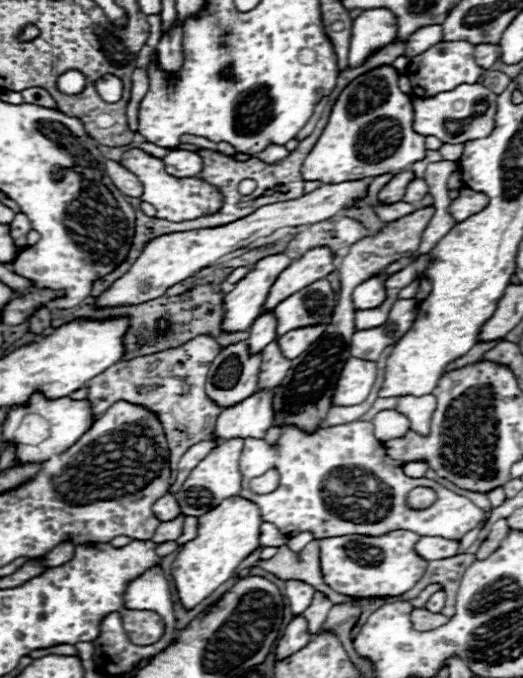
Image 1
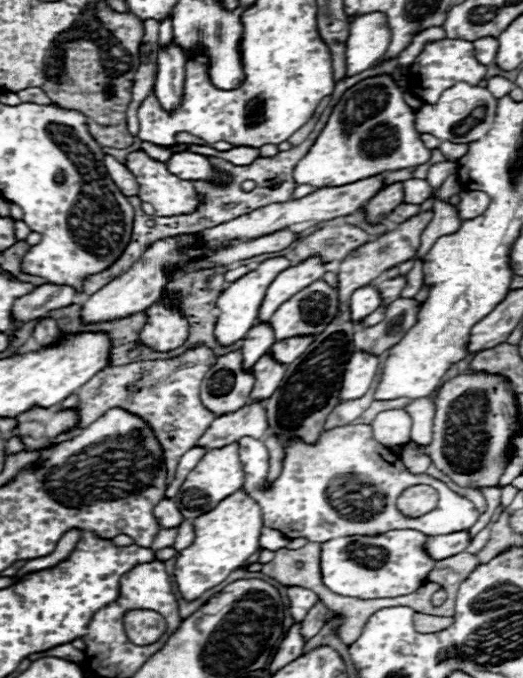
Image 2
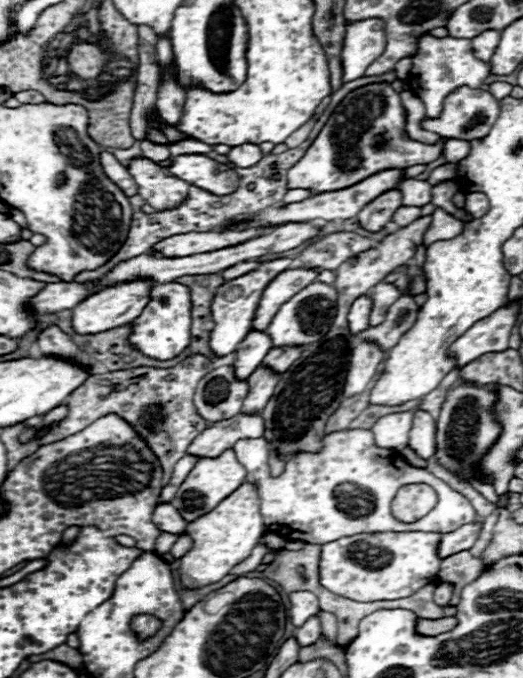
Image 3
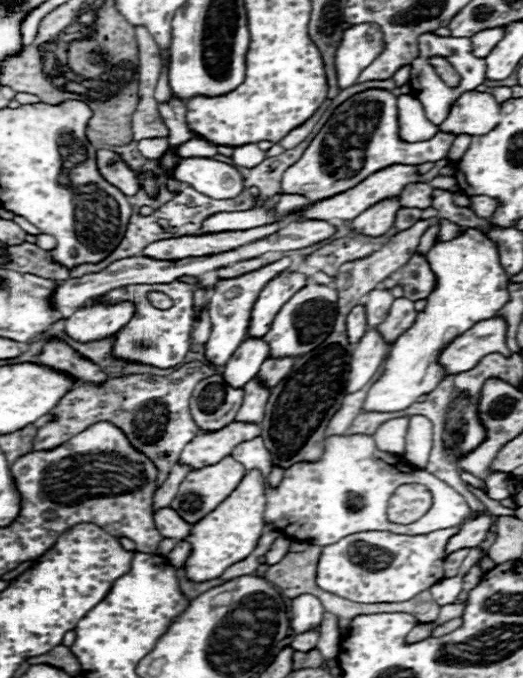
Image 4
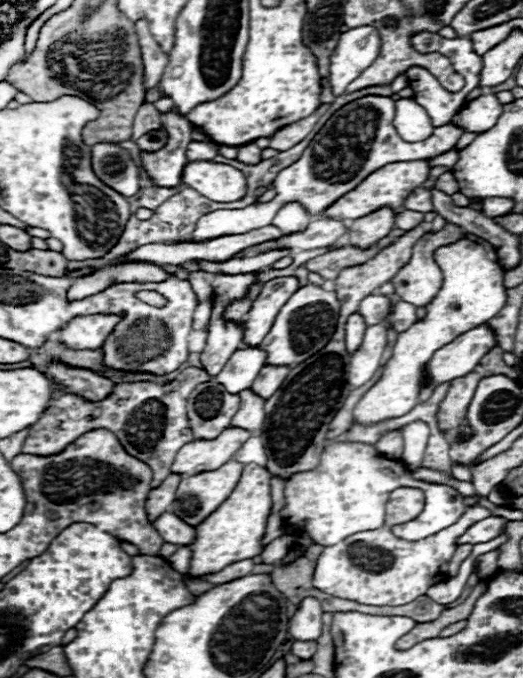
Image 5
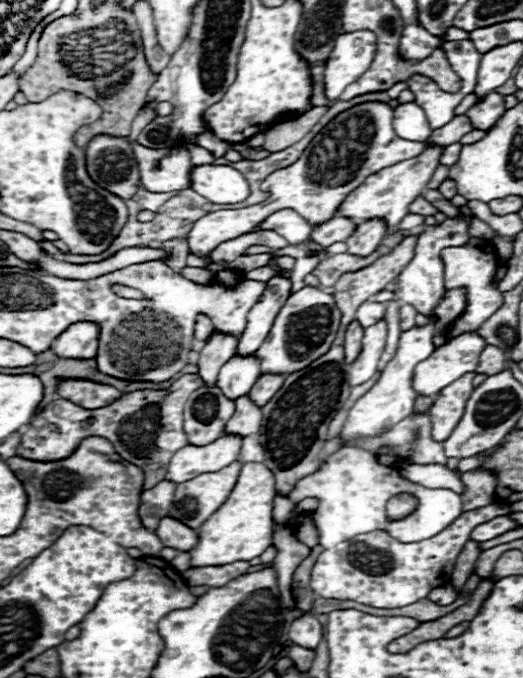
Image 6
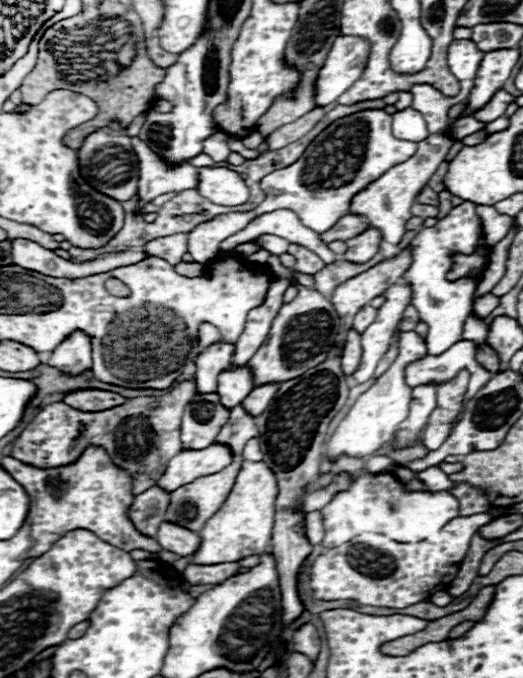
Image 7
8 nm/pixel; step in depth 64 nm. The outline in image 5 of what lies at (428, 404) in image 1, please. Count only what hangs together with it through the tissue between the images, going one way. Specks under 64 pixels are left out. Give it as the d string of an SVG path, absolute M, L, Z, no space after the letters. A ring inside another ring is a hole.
M414 420L404 428L404 454L402 454L402 462L414 470L422 466L422 458L424 458L424 450L428 444L428 436L430 436L430 428L426 422L422 420Z

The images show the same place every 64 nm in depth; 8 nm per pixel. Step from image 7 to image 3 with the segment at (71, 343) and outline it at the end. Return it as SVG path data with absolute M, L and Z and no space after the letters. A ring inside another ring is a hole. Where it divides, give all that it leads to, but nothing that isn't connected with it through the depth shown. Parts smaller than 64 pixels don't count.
M134 280L134 282L118 284L114 288L104 288L94 296L88 296L86 300L82 300L82 304L78 304L78 308L74 308L74 318L72 318L74 330L78 334L94 334L132 322L134 318L140 316L142 308L150 302L152 286L154 286L152 280Z

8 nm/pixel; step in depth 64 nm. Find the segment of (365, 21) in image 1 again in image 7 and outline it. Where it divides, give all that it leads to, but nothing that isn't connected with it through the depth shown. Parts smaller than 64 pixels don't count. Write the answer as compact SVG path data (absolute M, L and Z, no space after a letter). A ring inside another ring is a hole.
M338 36L338 40L334 40L332 50L326 56L326 64L322 66L322 70L318 74L318 82L316 82L318 106L326 106L326 104L332 104L334 100L338 100L338 96L344 94L362 76L366 62L368 62L368 54L370 54L370 44L368 44L368 40L364 40L360 36Z

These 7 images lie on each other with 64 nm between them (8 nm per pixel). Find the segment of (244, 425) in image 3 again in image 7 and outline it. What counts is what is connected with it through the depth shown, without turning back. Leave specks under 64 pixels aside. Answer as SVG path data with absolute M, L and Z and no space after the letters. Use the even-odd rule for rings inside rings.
M210 444L210 448L204 448L202 452L182 450L178 456L174 456L174 460L168 462L164 476L158 480L158 486L174 492L182 484L188 484L200 476L220 472L232 460L232 450L226 444Z

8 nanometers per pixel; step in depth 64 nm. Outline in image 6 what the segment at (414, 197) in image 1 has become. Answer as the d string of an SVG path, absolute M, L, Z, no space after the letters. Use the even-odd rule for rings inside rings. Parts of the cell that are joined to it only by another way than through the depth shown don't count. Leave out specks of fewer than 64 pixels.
M420 196L418 200L414 200L414 204L410 204L410 212L422 214L422 216L434 216L438 210L428 200L424 200L424 196Z

